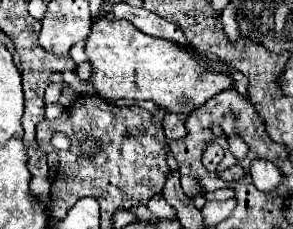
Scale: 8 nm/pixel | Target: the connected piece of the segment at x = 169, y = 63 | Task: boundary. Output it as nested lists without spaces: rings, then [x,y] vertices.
[[[92,20],[90,36],[84,42],[84,52],[92,66],[92,86],[96,94],[108,102],[116,102],[120,98],[152,100],[156,106],[162,106],[168,112],[186,116],[218,92],[228,90],[232,84],[232,76],[222,64],[210,62],[206,56],[200,60],[200,56],[186,52],[176,44],[168,44],[168,40],[140,32],[126,20]]]

